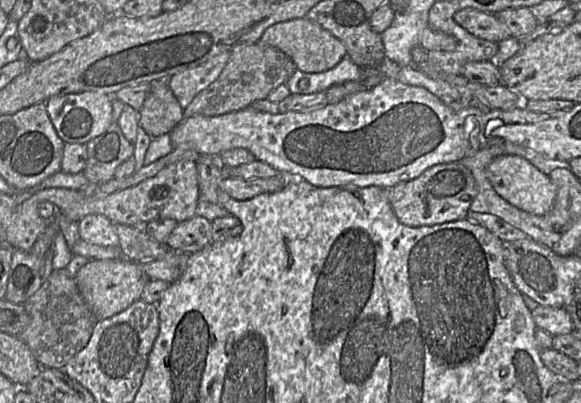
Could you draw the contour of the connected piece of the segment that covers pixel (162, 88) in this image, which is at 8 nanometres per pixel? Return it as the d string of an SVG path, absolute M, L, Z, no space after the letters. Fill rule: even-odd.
M168 79L150 82L150 90L139 110L139 126L153 139L170 132L184 120L184 109L168 85Z

